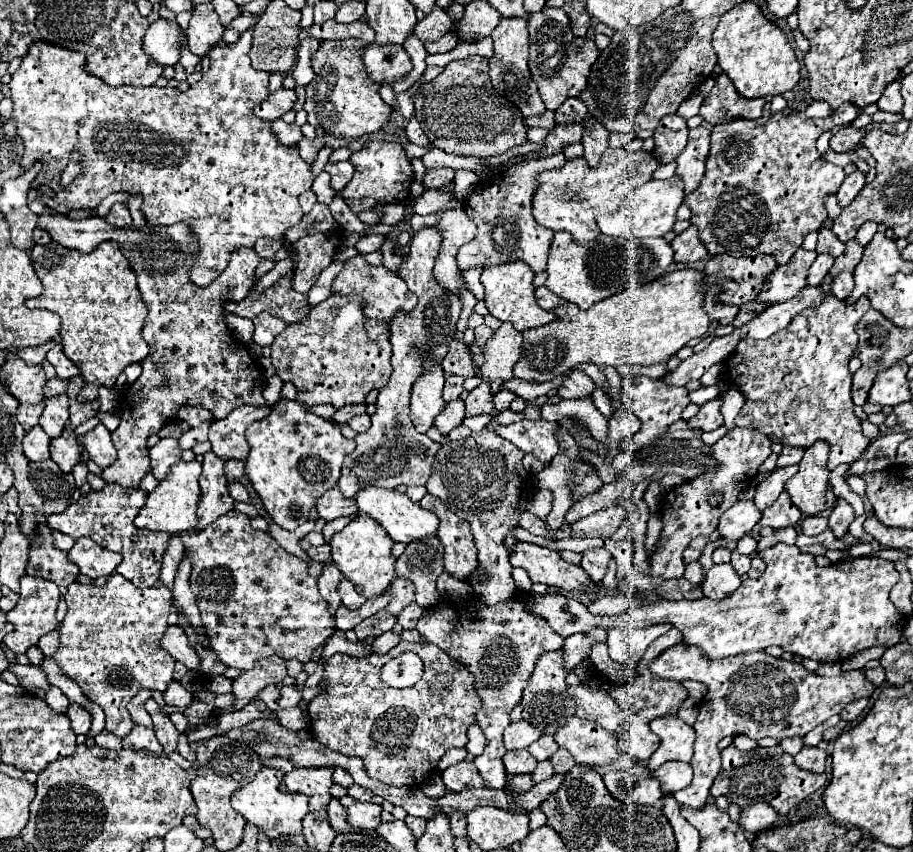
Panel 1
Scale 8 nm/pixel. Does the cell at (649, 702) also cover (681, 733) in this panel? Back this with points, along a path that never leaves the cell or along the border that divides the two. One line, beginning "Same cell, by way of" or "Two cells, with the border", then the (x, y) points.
Two cells, with the border (645, 764), (660, 744), (660, 738), (650, 729), (649, 724), (651, 720), (666, 715), (677, 715)

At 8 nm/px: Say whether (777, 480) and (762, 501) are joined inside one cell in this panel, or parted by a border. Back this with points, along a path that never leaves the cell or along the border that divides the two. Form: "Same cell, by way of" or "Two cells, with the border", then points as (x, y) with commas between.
Same cell, by way of (768, 491)

